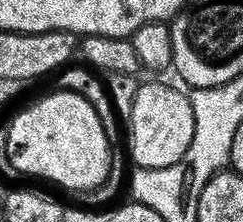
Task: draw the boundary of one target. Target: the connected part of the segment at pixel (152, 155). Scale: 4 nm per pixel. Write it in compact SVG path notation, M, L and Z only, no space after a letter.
M143 82L139 86L132 105L132 113L128 116L128 155L135 168L171 167L184 157L194 136L194 106L190 104L189 94L185 90L182 91L177 91L166 83Z

